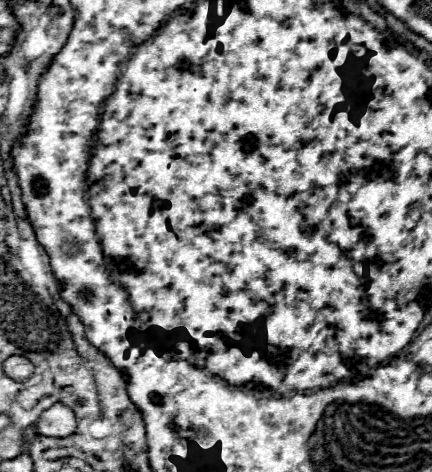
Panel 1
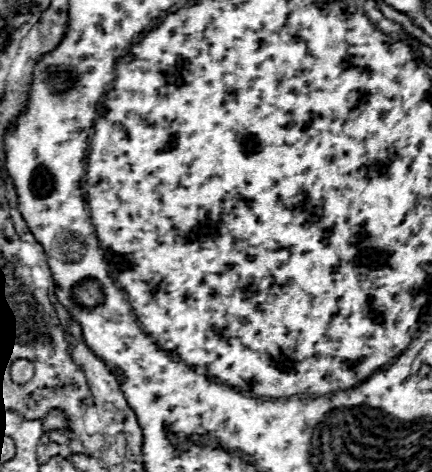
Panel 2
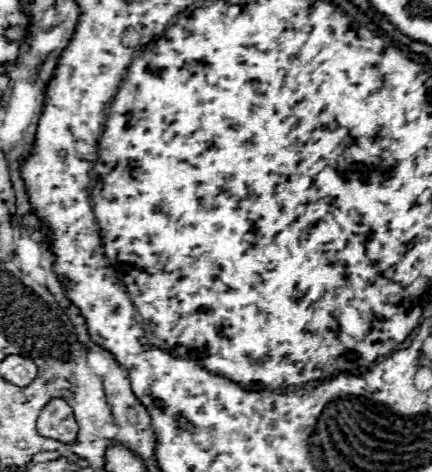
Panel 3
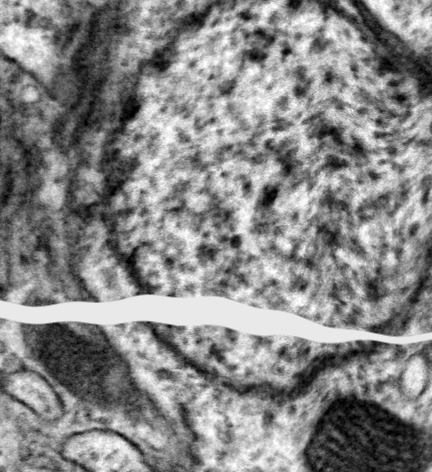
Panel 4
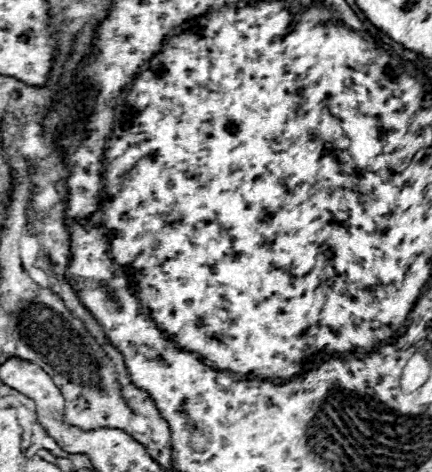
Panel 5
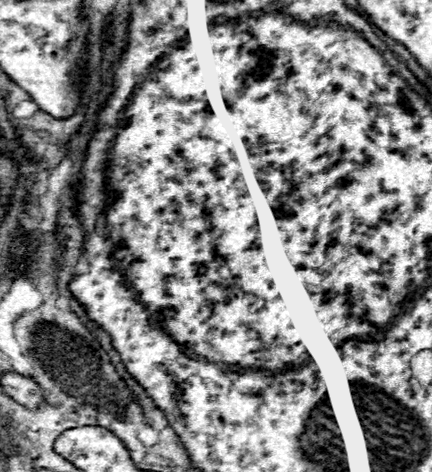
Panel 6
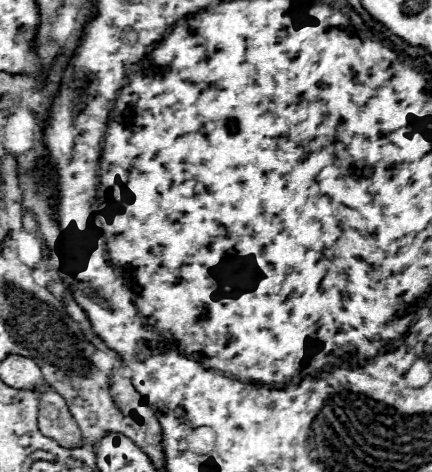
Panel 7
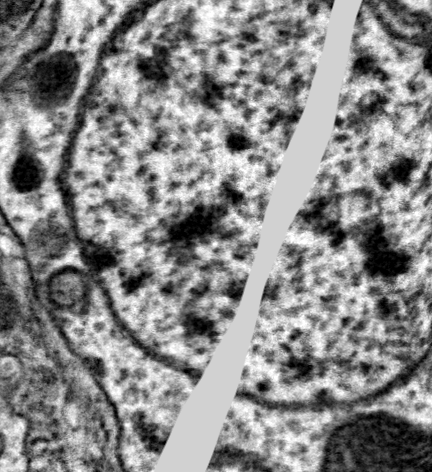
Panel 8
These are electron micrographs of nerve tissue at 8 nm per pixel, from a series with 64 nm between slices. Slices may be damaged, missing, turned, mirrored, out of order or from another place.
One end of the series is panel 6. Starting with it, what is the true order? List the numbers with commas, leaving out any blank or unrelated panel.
6, 4, 5, 7, 3, 1, 2, 8

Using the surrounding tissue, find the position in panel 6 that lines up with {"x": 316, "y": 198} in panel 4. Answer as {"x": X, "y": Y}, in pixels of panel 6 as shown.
{"x": 325, "y": 215}

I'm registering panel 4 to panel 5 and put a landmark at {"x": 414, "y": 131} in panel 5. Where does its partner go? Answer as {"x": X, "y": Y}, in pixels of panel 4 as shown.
{"x": 415, "y": 115}

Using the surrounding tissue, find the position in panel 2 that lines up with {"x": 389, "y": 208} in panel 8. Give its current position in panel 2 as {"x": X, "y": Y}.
{"x": 372, "y": 202}

